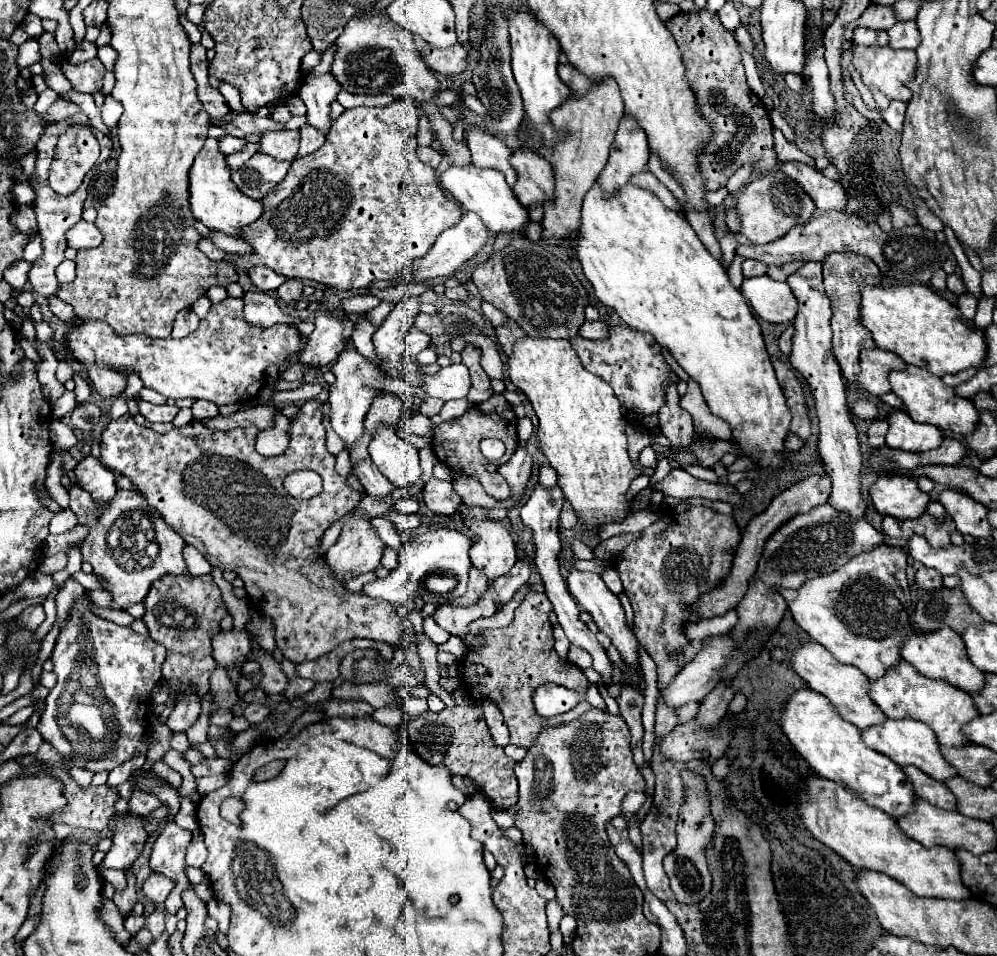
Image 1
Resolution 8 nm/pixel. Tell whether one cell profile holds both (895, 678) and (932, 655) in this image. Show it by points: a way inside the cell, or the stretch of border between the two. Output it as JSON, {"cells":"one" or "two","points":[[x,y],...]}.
{"cells":"two","points":[[901,658],[911,663],[918,673],[930,677],[930,679],[946,681],[946,683],[951,683],[954,687],[959,687],[962,691],[971,694]]}

